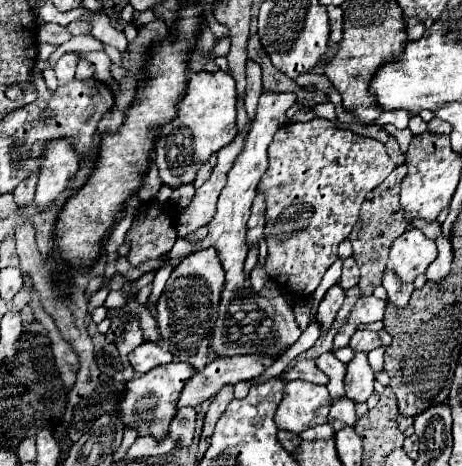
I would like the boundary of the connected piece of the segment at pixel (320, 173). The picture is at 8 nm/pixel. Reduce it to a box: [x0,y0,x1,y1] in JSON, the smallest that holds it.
[257,118,395,298]

